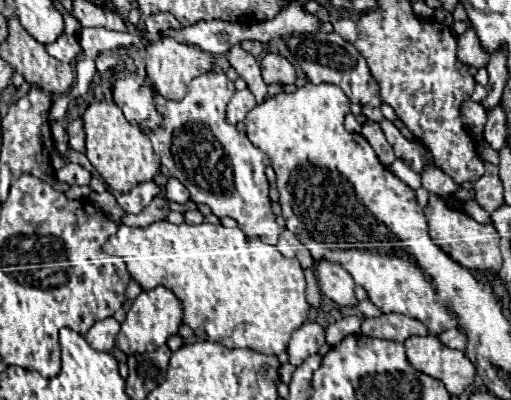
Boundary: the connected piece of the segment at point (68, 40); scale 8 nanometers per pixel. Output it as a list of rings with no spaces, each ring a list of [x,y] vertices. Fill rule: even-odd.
[[[63,32],[63,36],[59,36],[59,40],[55,40],[53,44],[47,46],[47,52],[61,62],[73,62],[77,58],[77,54],[81,52],[79,36]]]

